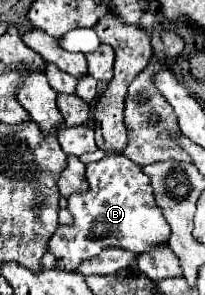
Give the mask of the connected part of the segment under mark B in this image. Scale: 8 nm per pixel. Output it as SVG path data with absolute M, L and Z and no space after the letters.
M107 155L99 163L89 163L87 165L87 181L91 189L87 193L73 193L69 197L69 211L75 217L75 223L71 227L59 227L57 233L49 241L49 253L57 257L57 267L63 271L75 271L83 261L95 257L101 249L107 247L119 247L125 251L131 251L135 255L147 253L159 245L167 245L167 239L171 235L167 221L163 219L163 213L159 211L155 197L153 197L153 187L151 179L143 173L143 169L131 159L123 155Z

